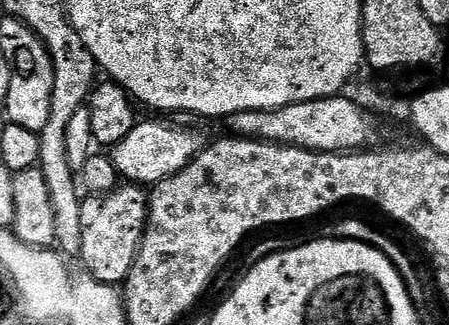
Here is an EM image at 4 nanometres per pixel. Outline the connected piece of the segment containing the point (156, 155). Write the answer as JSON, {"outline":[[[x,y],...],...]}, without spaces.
{"outline":[[[171,119],[159,120],[163,121],[140,120],[133,131],[110,150],[110,159],[124,182],[144,187],[160,185],[165,179],[177,175],[177,171],[189,167],[189,163],[193,163],[195,156],[205,148],[205,140],[197,130],[174,125]]]}

